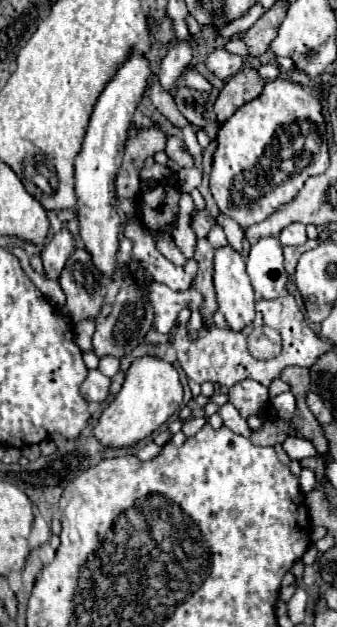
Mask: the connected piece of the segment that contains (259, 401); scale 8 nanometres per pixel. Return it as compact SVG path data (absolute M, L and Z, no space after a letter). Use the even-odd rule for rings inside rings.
M244 380L234 384L228 390L228 398L230 402L238 408L242 418L248 416L268 416L270 410L270 394L268 388L264 388L262 384L254 382L254 380Z

